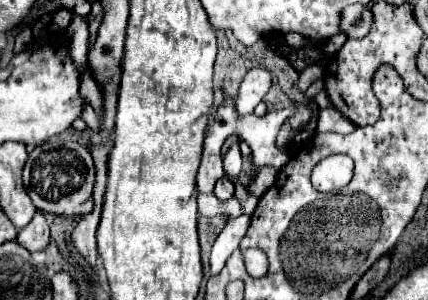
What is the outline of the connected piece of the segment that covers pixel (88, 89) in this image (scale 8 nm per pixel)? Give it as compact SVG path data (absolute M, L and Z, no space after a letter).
M81 71L83 73L83 79L81 79L81 95L85 101L89 101L93 105L95 111L101 109L101 89L99 85L93 81L93 77L89 75L89 71Z

